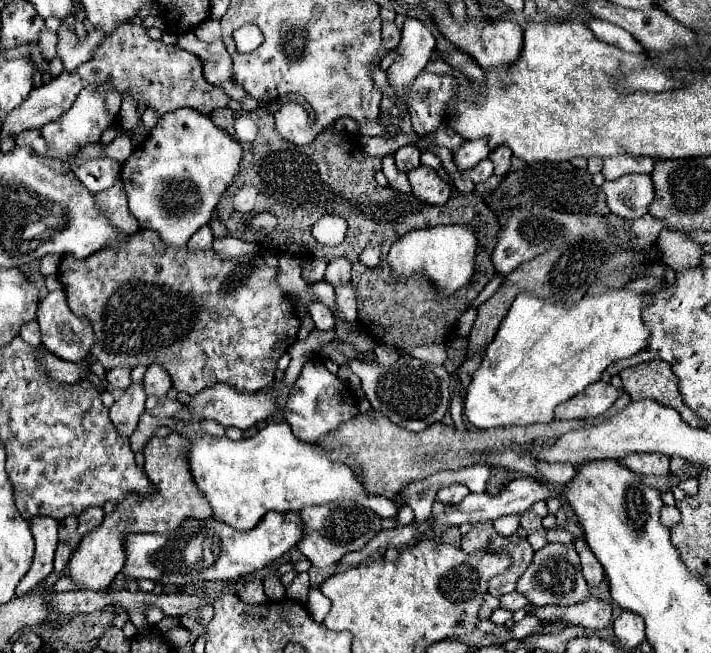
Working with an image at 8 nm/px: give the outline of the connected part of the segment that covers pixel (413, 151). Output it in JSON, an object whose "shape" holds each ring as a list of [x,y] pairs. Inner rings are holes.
{"shape":[[[403,146],[395,152],[395,164],[399,172],[409,172],[419,166],[419,156],[421,152],[415,146]]]}

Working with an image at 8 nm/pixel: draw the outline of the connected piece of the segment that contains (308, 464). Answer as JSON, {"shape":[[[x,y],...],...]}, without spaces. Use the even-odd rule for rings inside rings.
{"shape":[[[271,422],[263,430],[259,430],[253,438],[243,438],[243,440],[229,440],[227,436],[217,438],[203,434],[201,438],[187,436],[189,448],[187,448],[187,464],[191,468],[191,476],[199,488],[199,492],[205,496],[207,504],[213,510],[213,518],[229,524],[237,530],[249,530],[259,524],[259,520],[275,510],[275,512],[297,512],[303,506],[309,504],[327,504],[335,500],[353,500],[359,506],[371,508],[375,514],[381,518],[395,518],[399,512],[399,506],[393,500],[387,500],[383,496],[369,496],[363,486],[357,482],[355,474],[343,466],[343,464],[333,464],[331,458],[323,452],[319,452],[315,446],[301,442],[299,438],[293,436],[291,428],[287,422]]]}

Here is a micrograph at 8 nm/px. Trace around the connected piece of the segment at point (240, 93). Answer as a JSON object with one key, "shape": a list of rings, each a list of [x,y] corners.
{"shape":[[[223,82],[221,88],[223,88],[223,92],[225,92],[231,100],[243,100],[243,98],[247,98],[247,92],[245,92],[243,88],[239,88],[237,84],[233,84],[233,82]]]}

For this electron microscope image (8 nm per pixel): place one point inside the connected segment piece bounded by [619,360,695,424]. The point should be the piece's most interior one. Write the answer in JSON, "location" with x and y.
{"location":[654,380]}

